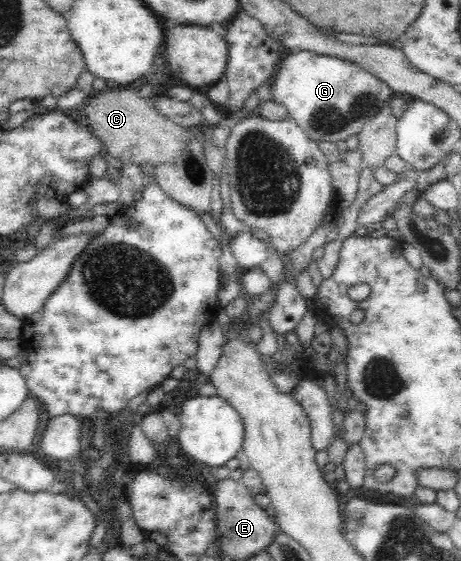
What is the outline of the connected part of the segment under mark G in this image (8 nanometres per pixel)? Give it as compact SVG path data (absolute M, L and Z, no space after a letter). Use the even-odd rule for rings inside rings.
M290 50L278 62L278 71L269 81L272 100L286 107L290 118L310 140L343 143L382 108L395 92L382 80L357 64L335 56Z

